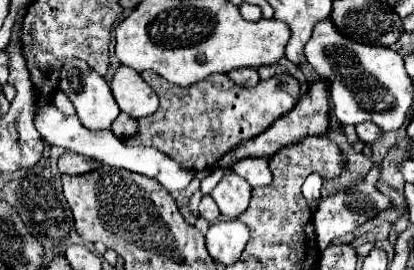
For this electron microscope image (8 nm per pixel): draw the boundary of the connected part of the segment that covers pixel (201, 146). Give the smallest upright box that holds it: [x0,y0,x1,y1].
[134,71,300,171]

